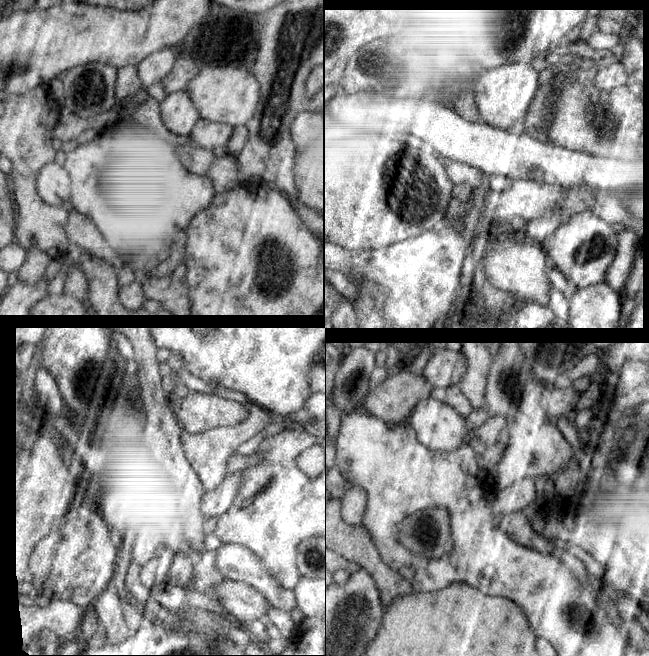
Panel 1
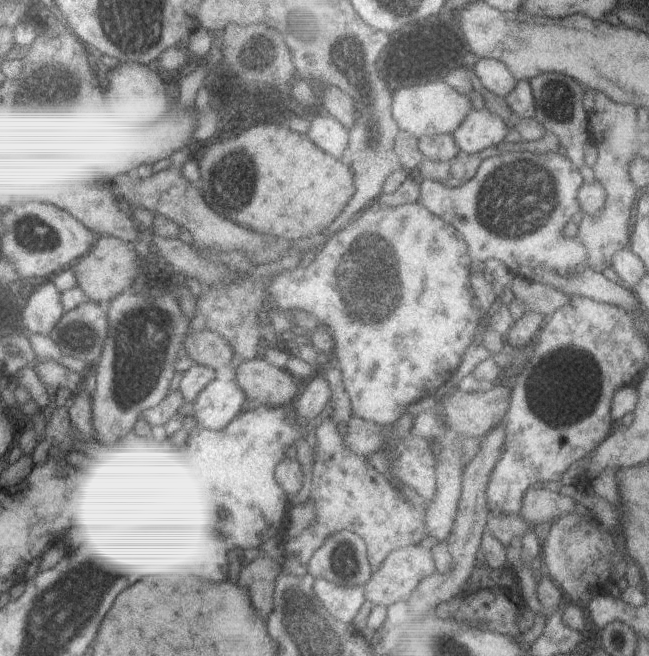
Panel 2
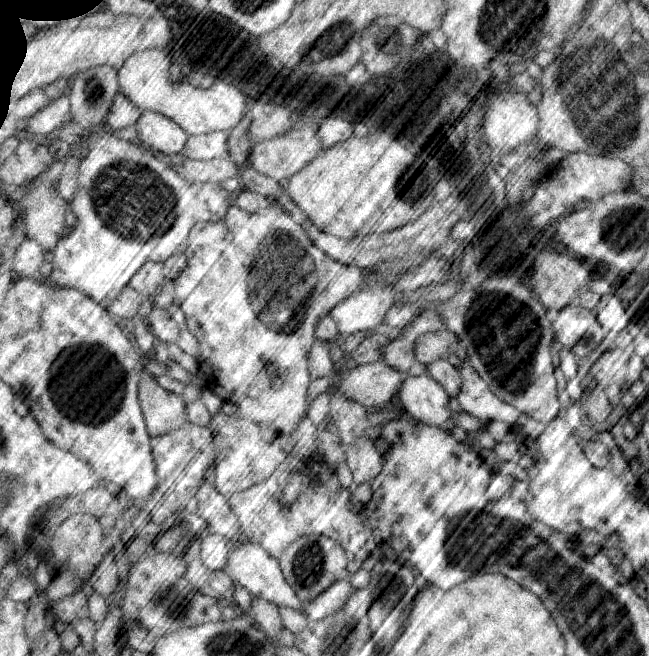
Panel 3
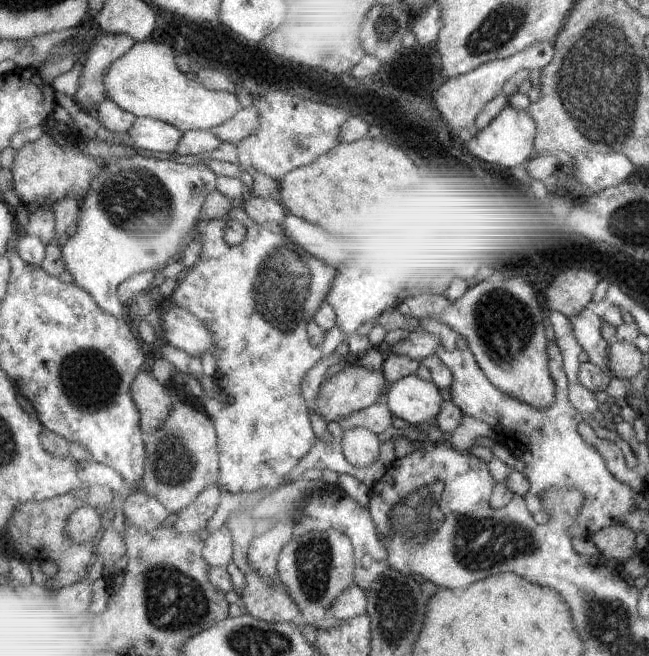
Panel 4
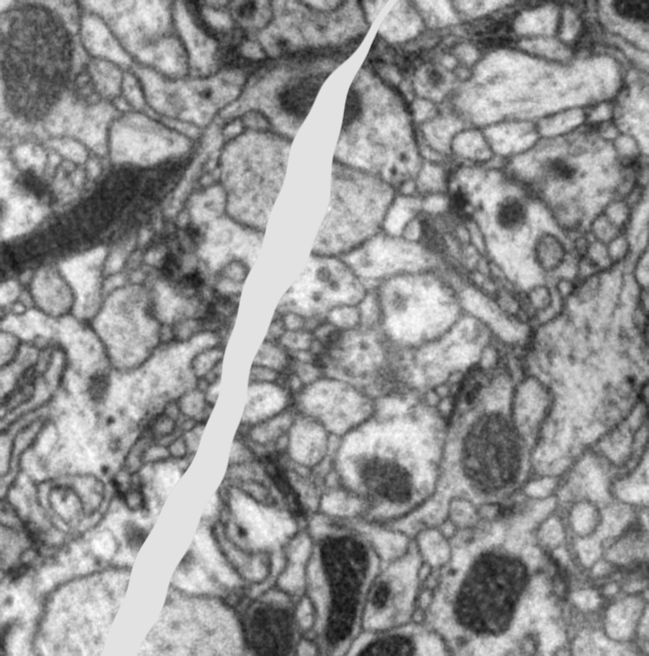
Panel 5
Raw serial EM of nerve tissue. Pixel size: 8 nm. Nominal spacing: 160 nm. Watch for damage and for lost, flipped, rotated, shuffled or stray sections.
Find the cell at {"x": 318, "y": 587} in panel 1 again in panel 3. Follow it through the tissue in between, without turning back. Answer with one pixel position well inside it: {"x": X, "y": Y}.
{"x": 317, "y": 609}

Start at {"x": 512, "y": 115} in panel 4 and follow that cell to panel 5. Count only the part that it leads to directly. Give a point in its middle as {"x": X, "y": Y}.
{"x": 133, "y": 140}

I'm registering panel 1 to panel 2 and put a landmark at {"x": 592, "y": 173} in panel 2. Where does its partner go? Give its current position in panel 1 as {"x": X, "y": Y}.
{"x": 54, "y": 160}

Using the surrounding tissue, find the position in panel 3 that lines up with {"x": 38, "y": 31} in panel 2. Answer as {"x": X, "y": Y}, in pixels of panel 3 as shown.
{"x": 610, "y": 31}

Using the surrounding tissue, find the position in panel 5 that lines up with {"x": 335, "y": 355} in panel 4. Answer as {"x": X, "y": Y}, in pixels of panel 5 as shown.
{"x": 332, "y": 363}

